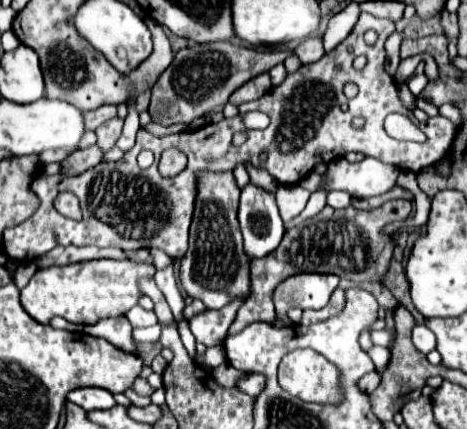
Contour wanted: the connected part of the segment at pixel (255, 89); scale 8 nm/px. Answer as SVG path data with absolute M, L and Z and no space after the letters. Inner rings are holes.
M258 74L258 78L248 80L246 84L242 84L238 90L234 90L234 94L230 96L230 102L240 106L242 102L250 102L250 100L258 100L260 96L264 96L270 90L270 74Z

